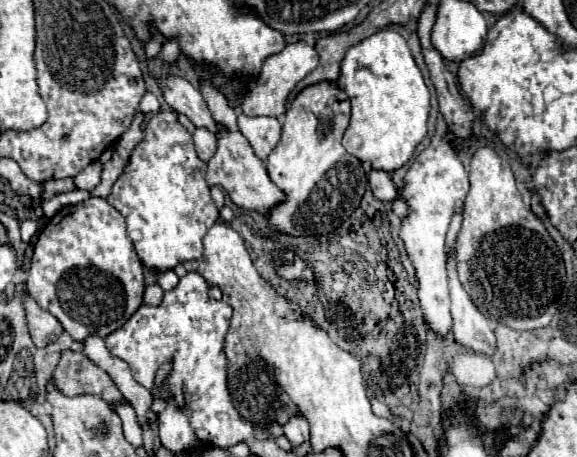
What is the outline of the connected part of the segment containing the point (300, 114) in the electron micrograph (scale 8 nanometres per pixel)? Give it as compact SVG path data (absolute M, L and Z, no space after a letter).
M320 81L320 85L308 85L308 89L302 89L288 105L282 125L282 137L266 161L268 175L288 197L268 215L274 229L296 237L326 235L338 229L356 211L366 191L368 177L362 169L362 163L352 157L340 143L348 121L348 95L330 81Z

